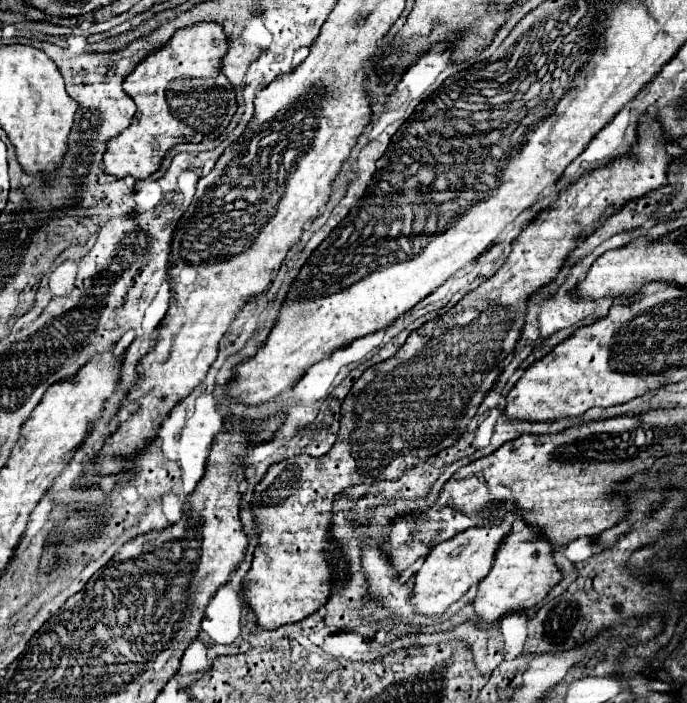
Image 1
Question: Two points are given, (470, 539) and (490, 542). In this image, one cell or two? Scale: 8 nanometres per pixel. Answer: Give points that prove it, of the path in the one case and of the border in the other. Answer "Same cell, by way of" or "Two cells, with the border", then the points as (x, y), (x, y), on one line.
Same cell, by way of (480, 540)

